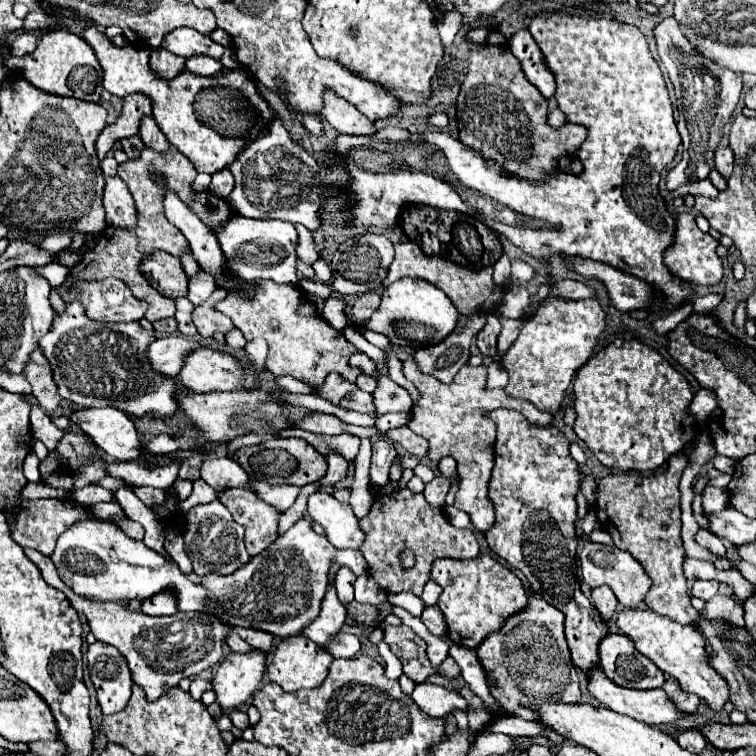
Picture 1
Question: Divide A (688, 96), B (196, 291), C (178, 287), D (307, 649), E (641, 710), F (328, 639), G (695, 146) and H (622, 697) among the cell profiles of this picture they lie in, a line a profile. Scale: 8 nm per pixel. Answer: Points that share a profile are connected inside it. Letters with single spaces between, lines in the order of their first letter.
A G
B
C
D
E H
F

